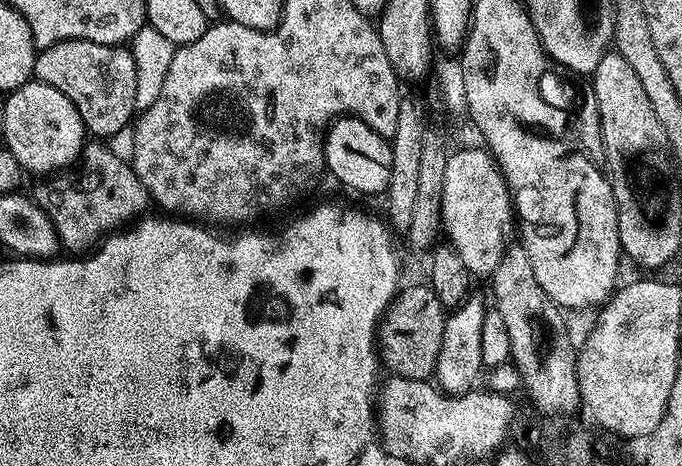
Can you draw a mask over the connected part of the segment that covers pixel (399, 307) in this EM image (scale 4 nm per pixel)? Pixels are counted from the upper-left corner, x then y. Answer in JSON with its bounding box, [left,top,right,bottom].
[378,282,448,380]

